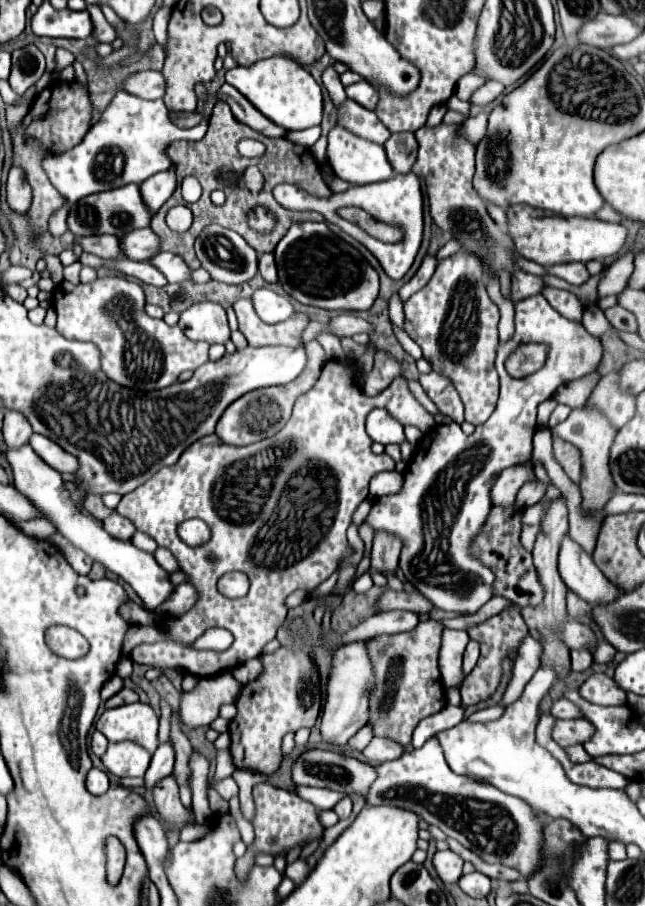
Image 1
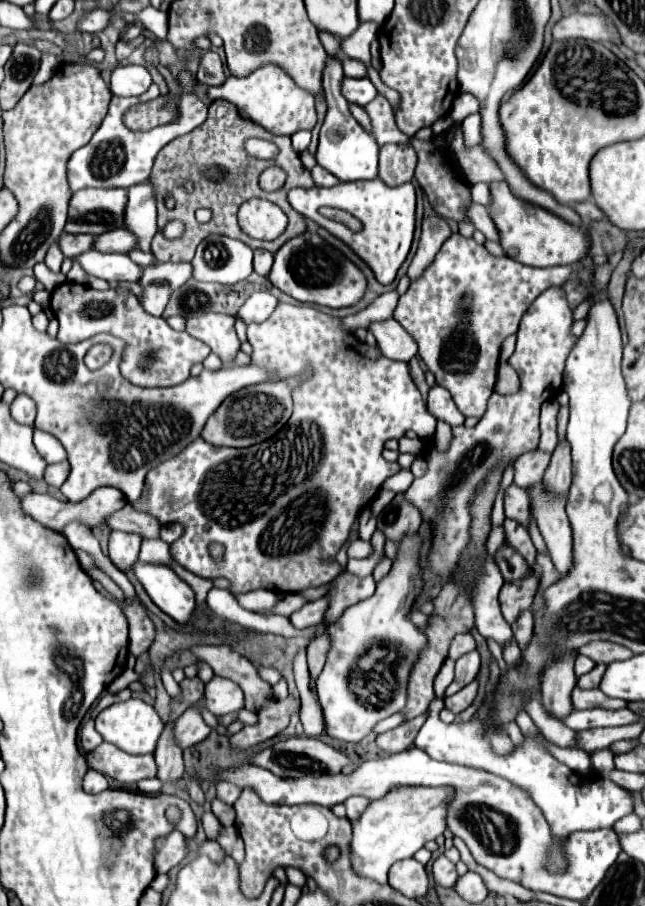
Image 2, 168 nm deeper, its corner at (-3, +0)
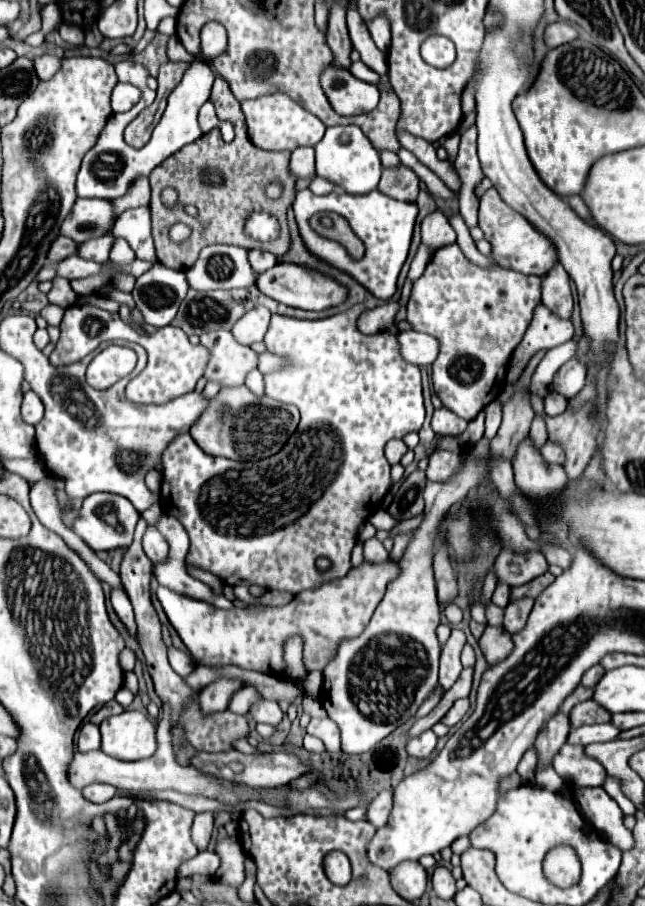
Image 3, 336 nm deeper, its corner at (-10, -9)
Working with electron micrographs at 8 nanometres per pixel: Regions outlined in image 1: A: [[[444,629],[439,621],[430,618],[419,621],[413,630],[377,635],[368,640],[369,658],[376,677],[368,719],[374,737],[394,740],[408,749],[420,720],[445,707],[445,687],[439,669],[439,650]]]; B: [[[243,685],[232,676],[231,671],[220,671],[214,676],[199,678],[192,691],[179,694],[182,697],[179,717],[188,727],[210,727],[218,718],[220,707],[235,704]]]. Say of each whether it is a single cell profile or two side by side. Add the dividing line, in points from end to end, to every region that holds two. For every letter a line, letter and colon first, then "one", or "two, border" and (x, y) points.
A: one
B: one

